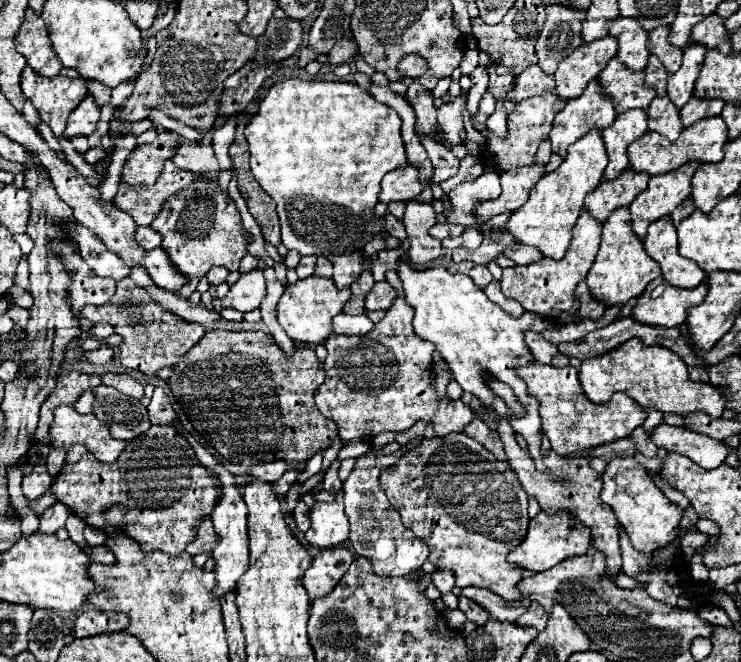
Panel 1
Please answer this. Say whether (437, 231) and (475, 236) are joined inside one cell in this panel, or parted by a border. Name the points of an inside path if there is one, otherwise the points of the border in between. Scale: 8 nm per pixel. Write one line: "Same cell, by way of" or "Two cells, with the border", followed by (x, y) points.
Two cells, with the border (442, 241), (444, 239), (461, 236), (465, 232), (466, 228)

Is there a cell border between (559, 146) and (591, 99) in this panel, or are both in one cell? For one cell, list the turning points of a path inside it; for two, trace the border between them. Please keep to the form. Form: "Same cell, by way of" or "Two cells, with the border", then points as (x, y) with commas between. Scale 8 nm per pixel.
Same cell, by way of (573, 121)

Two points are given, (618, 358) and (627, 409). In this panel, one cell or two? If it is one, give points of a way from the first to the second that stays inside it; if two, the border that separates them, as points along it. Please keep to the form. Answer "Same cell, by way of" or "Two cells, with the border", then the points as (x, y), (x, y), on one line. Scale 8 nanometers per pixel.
Two cells, with the border (578, 371), (580, 384), (589, 401), (596, 404), (605, 404), (611, 400), (615, 393), (623, 392), (646, 410)

